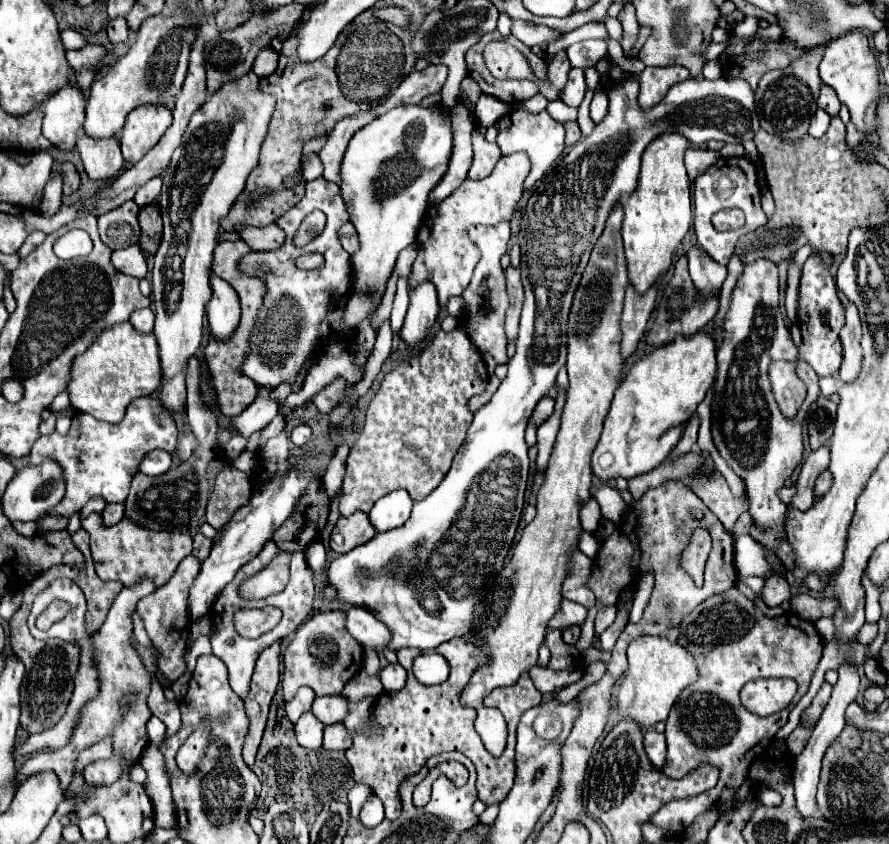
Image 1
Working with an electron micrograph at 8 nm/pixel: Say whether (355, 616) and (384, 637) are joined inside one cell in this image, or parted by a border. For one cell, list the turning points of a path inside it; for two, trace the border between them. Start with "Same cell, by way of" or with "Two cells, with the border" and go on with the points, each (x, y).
Same cell, by way of (381, 634)

